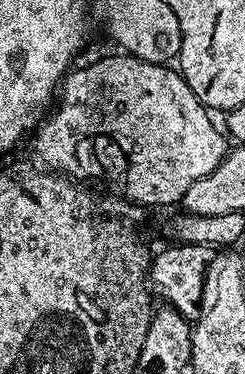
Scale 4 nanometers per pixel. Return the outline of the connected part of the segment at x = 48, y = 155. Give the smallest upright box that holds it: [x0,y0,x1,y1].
[33,54,228,206]

